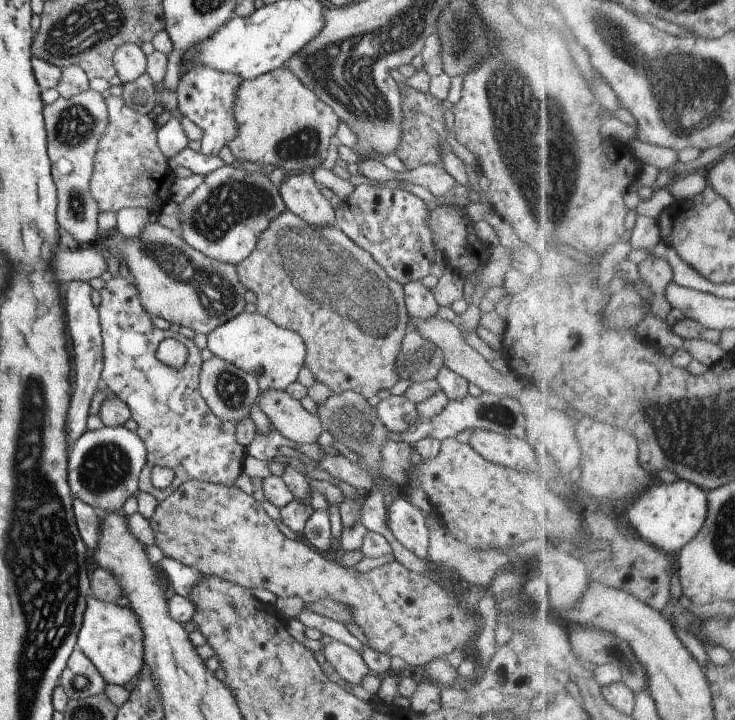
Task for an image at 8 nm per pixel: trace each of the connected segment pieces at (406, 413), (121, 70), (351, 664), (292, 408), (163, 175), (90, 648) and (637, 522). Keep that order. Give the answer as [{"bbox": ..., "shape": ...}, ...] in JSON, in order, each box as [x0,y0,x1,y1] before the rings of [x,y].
[{"bbox":[374,395,418,433],"shape":[[[402,395],[382,399],[374,407],[379,422],[392,433],[406,432],[418,418],[415,404]]]},{"bbox":[112,43,146,83],"shape":[[[123,43],[112,54],[112,65],[122,83],[134,81],[146,72],[146,56],[139,45]]]},{"bbox":[323,641,369,687],"shape":[[[339,641],[323,645],[323,656],[326,662],[333,667],[335,678],[342,678],[347,687],[361,682],[361,678],[369,675],[369,670],[363,663],[358,652]]]},{"bbox":[258,390,322,446],"shape":[[[284,390],[261,391],[258,407],[275,429],[292,446],[316,442],[322,431],[317,413],[310,413]]]},{"bbox":[89,96,174,214],"shape":[[[110,96],[104,100],[106,104],[107,122],[103,134],[99,137],[92,173],[89,179],[92,199],[98,206],[98,212],[111,211],[115,214],[118,210],[126,208],[143,207],[150,213],[157,211],[170,198],[169,187],[174,178],[172,169],[166,163],[164,154],[159,150],[156,141],[156,128],[149,115],[133,112],[125,106],[121,97]]]},{"bbox":[75,598,143,685],"shape":[[[87,598],[82,614],[82,623],[76,636],[75,649],[81,651],[97,669],[105,684],[121,685],[130,681],[142,668],[143,633],[139,619],[125,604],[111,604]]]},{"bbox":[623,478,709,553],"shape":[[[679,478],[668,484],[654,482],[623,511],[631,526],[650,545],[666,553],[680,552],[701,532],[709,513],[708,491],[698,484]]]}]

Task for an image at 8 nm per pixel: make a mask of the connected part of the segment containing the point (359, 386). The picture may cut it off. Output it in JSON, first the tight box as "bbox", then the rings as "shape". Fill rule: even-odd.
{"bbox":[235,209,408,399],"shape":[[[285,209],[269,221],[269,224],[257,237],[253,250],[235,265],[235,270],[243,288],[254,294],[253,304],[256,312],[268,318],[277,326],[297,333],[302,338],[306,348],[303,366],[311,372],[315,383],[324,384],[333,392],[355,391],[367,399],[377,394],[379,390],[389,390],[397,382],[399,378],[396,373],[396,358],[408,322],[406,306],[404,305],[404,286],[395,282],[395,279],[389,278],[386,272],[373,260],[372,256],[366,250],[359,248],[350,238],[347,238],[335,224],[312,225],[302,221],[298,216]]]}

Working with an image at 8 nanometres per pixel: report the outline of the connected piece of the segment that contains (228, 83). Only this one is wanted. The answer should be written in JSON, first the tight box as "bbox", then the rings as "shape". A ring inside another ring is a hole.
{"bbox":[176,67,240,156],"shape":[[[192,67],[180,75],[176,86],[176,109],[203,132],[200,140],[201,154],[218,156],[223,146],[235,136],[238,127],[232,117],[232,102],[235,101],[240,82],[240,78],[234,74],[220,73],[208,67]]]}

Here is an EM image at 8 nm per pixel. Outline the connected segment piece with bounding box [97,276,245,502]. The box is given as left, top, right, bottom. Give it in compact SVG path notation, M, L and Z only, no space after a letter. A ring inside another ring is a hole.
M111 277L98 292L101 298L97 308L102 338L101 384L127 405L130 418L137 425L135 433L146 448L138 490L159 502L187 481L233 486L235 478L242 472L241 459L245 452L235 438L236 424L224 423L215 417L199 394L200 350L180 333L157 329L138 301L135 287L123 277ZM167 338L181 342L187 349L186 363L179 370L161 364L155 358L157 345ZM153 466L173 472L173 480L167 488L155 490L151 486L149 472Z

